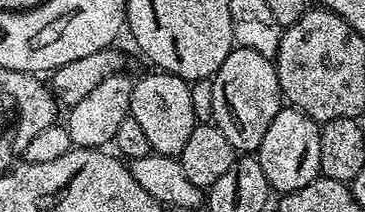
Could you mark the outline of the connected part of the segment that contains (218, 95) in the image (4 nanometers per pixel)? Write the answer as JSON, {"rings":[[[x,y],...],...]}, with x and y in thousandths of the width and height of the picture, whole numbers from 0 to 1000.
{"rings":[[[647,217],[630,264],[608,283],[608,321],[597,321],[575,382],[586,434],[581,575],[608,623],[608,642],[630,660],[644,708],[696,717],[718,679],[718,642],[729,642],[740,566],[751,566],[751,547],[762,547],[773,514],[753,288],[718,264],[718,245]]]}

